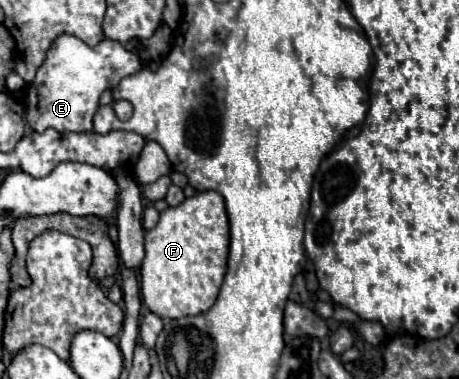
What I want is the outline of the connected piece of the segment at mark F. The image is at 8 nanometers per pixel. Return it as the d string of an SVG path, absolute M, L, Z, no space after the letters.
M203 191L185 199L177 207L161 211L157 225L145 231L145 259L141 263L141 295L145 307L161 319L179 319L187 315L199 315L207 311L219 293L227 271L229 255L229 221L225 213L225 201L217 191Z

